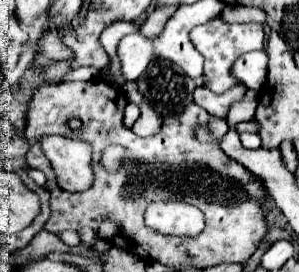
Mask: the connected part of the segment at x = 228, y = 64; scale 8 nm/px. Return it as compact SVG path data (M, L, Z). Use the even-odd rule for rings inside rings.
M211 19L205 25L197 25L191 29L191 41L195 49L205 57L205 87L211 91L227 91L235 87L235 83L241 83L237 77L233 77L233 63L239 55L250 51L262 50L265 44L265 32L261 23L225 23L223 19Z

